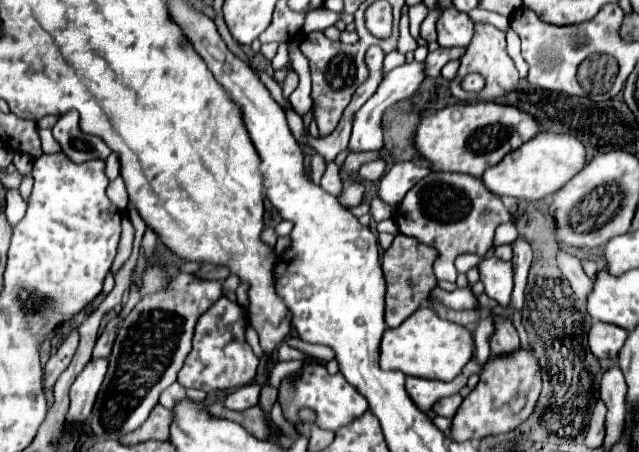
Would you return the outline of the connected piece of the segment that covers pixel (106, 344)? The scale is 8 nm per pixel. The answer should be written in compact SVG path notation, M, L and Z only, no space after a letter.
M112 318L104 330L102 330L102 336L98 336L98 342L96 342L96 348L94 348L94 356L108 356L110 350L112 350L112 344L114 344L114 338L116 338L116 328L120 324L120 318Z

